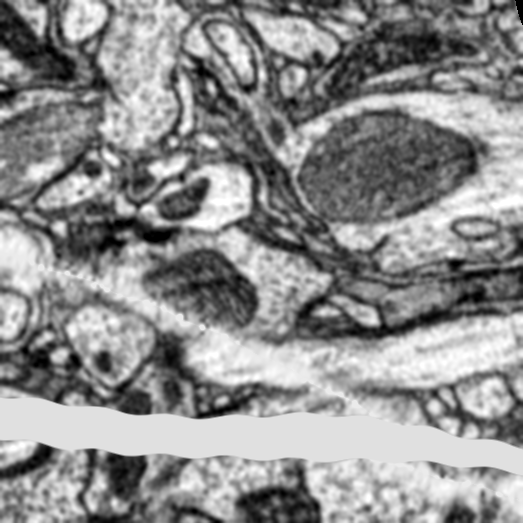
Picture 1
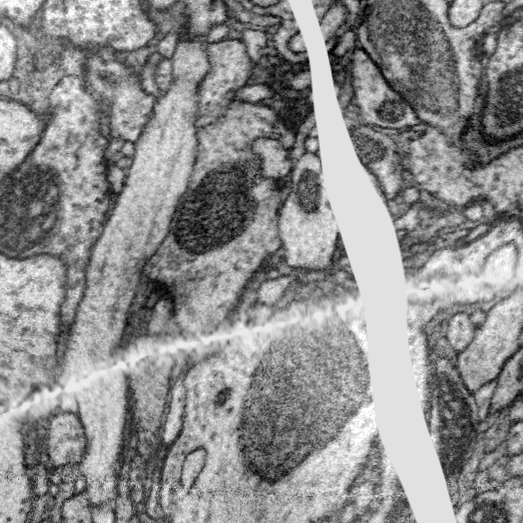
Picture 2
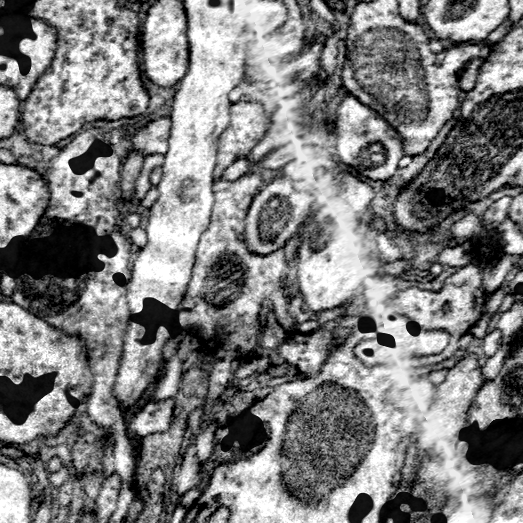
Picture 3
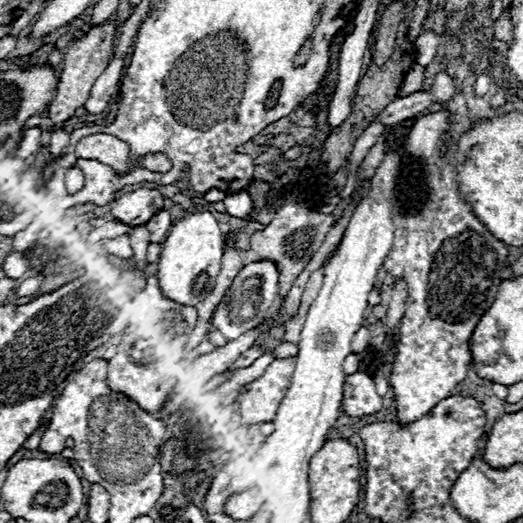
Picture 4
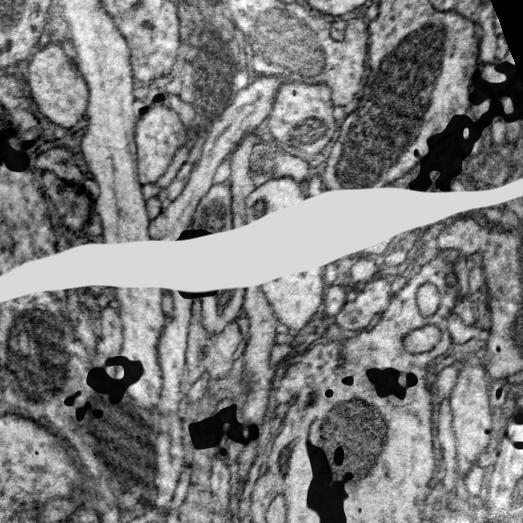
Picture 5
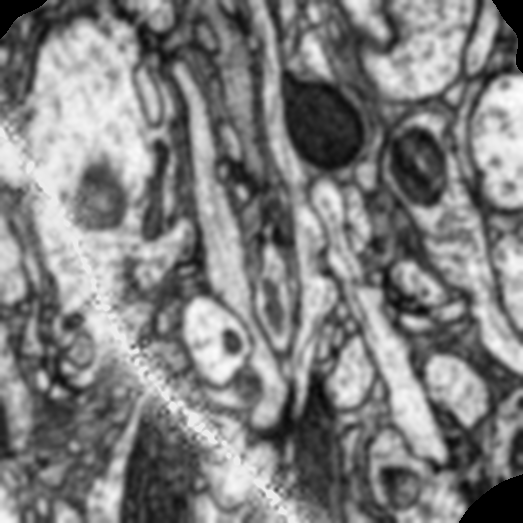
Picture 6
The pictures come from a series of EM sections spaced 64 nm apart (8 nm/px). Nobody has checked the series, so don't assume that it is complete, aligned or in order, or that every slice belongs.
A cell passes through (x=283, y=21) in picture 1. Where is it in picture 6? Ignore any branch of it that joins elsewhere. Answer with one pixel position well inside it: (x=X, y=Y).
(x=0, y=252)

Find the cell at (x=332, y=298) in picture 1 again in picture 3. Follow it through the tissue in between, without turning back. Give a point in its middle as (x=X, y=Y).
(x=157, y=417)

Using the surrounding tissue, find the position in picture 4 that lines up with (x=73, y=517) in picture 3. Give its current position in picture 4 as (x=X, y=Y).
(x=469, y=26)

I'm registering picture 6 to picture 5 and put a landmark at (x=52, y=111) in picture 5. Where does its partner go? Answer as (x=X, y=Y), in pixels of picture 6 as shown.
(x=457, y=367)

